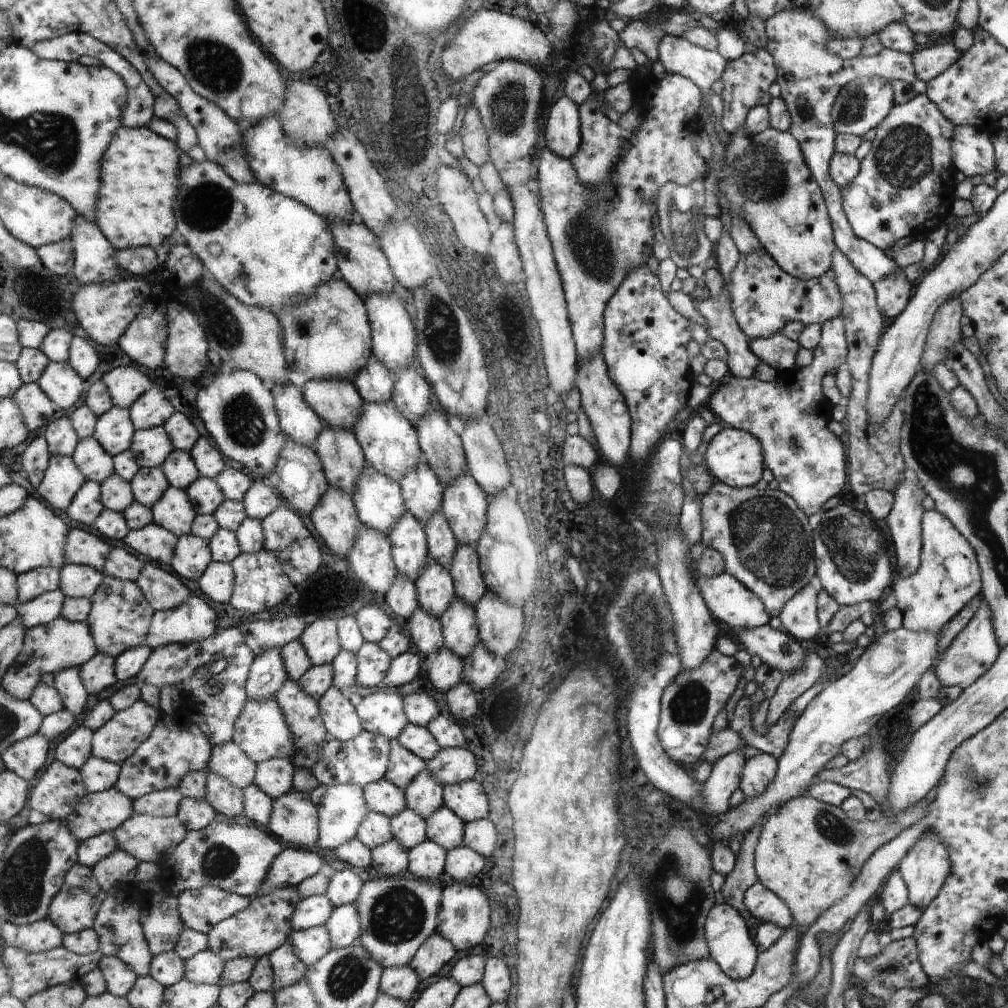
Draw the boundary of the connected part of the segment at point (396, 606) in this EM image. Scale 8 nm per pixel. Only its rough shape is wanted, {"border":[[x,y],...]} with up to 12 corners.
{"border":[[396,576],[385,601],[406,621],[419,608],[415,582]]}

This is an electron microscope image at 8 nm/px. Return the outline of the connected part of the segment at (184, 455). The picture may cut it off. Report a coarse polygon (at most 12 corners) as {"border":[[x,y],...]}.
{"border":[[176,449],[163,464],[171,486],[190,489],[203,476],[194,455]]}

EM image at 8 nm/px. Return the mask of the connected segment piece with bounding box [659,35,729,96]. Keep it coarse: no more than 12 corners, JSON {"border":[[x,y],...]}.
{"border":[[666,35],[659,60],[670,74],[712,94],[728,64],[724,56]]}

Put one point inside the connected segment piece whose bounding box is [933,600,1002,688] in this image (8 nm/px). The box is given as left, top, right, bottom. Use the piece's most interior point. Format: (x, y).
(976, 648)

